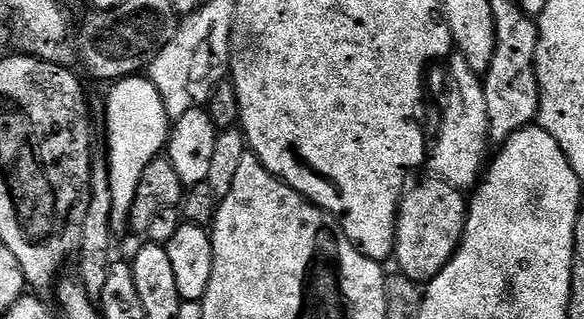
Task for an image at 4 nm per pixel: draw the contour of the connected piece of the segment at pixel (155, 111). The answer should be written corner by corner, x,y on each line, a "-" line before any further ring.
130,75
112,86
105,101
105,137
109,140
109,182
113,200
114,230
126,228
129,212
135,203
139,179
155,158
162,156
169,140
171,118
165,110
164,99
148,76

